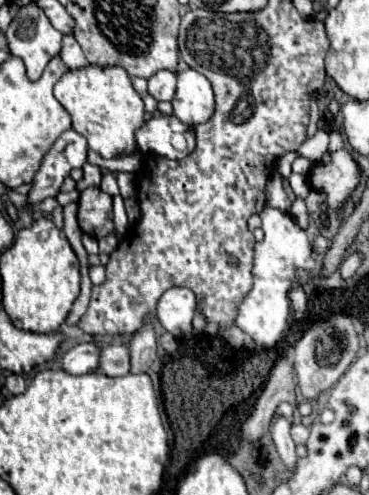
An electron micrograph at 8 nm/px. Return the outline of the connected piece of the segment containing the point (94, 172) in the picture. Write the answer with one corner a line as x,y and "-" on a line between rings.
86,163
86,165
82,167
82,171
84,171
84,177
76,183
76,189
78,189
78,191
88,189
88,187
96,187
96,185
100,185
102,173
100,173
100,167
98,167
98,165

